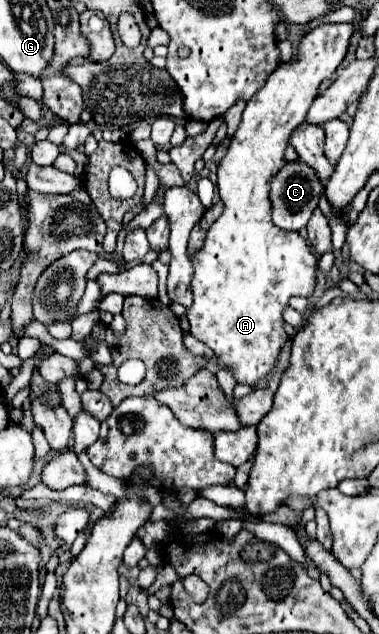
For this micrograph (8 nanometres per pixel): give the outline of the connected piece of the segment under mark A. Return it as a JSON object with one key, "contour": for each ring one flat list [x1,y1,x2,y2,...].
{"contour":[[330,24,310,30,300,42,300,54,296,60,282,64,252,96,242,114,242,122,230,140,228,152,218,166,218,190,224,210,220,218,210,226,204,248,192,258,194,264,194,302,186,312,190,322,190,334,202,340,214,350,228,370,236,374,238,382,256,386,274,366,288,334,284,332,282,310,292,296,310,296,316,284,316,258,308,242,298,232,286,232,272,224,272,200,270,180,284,166,284,150,288,148,290,134,304,122,304,116,318,94,318,86,324,78,332,78,336,68,346,56,348,40,354,32,352,24]]}

